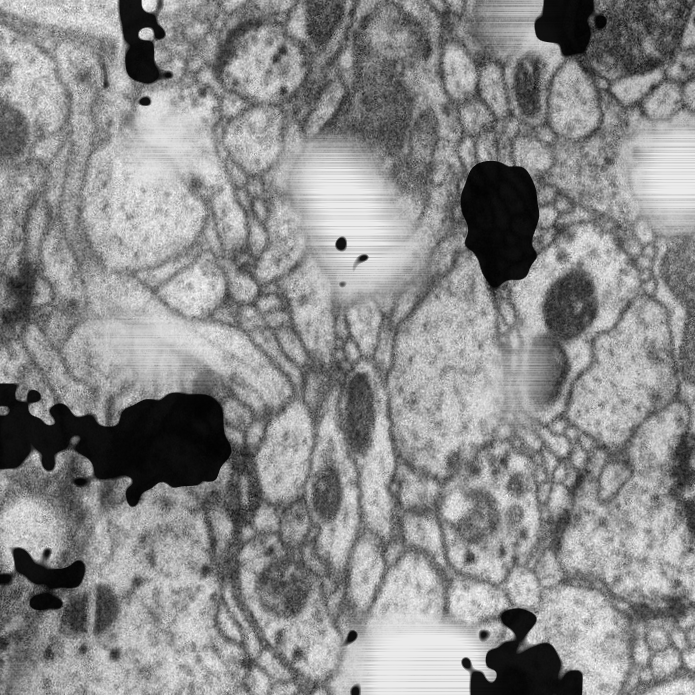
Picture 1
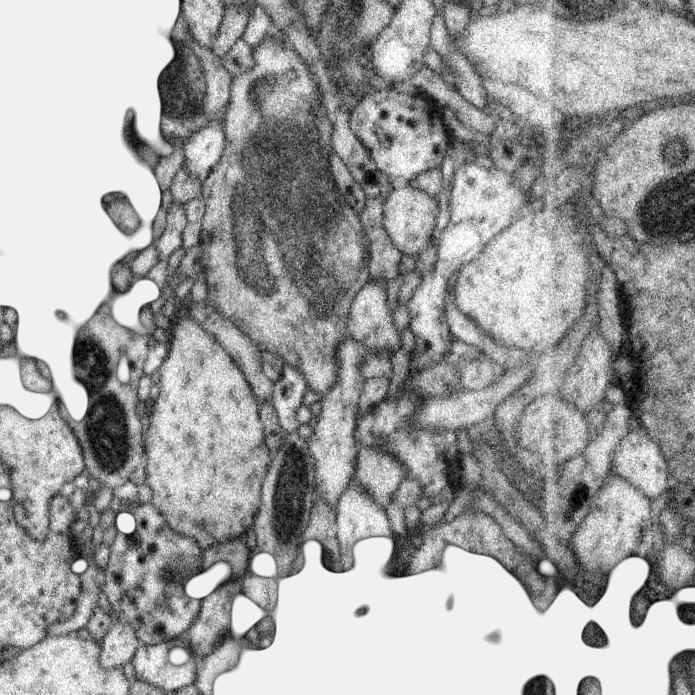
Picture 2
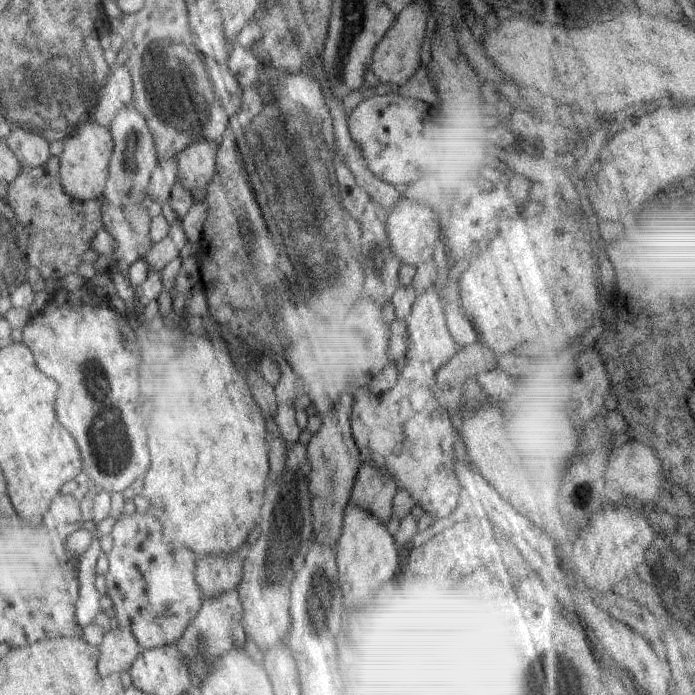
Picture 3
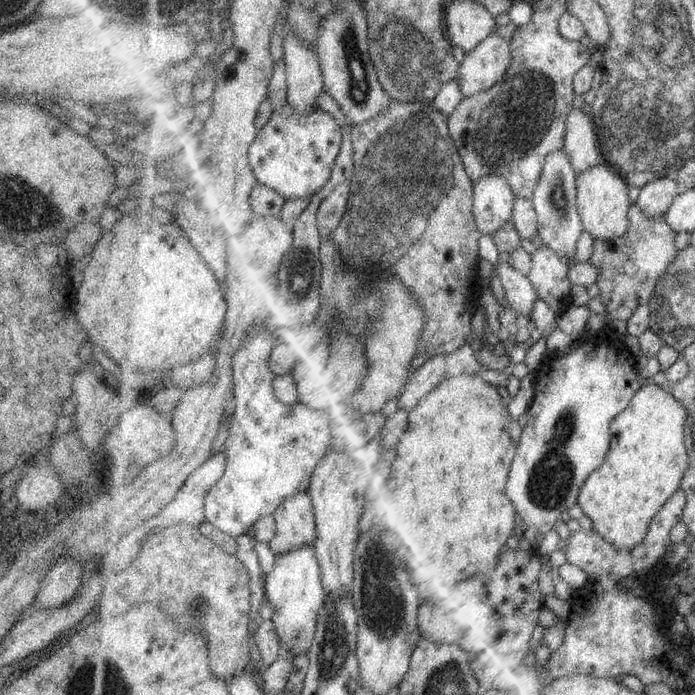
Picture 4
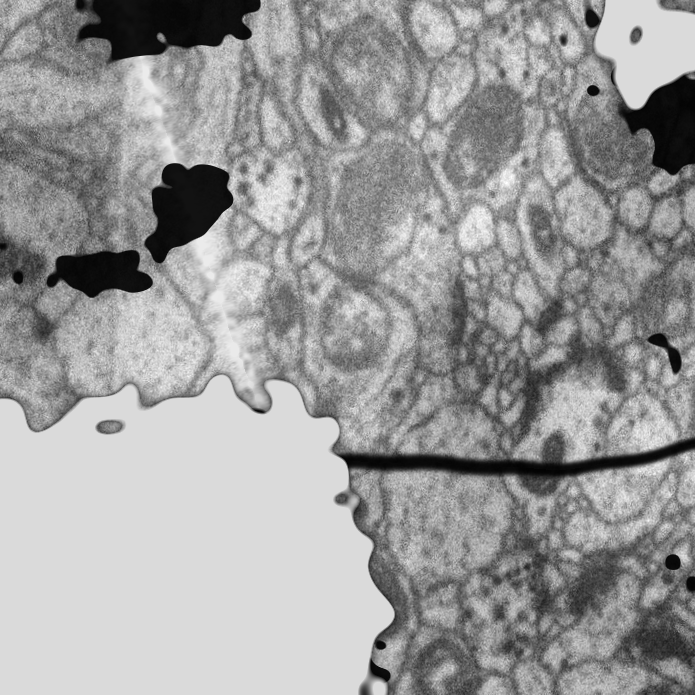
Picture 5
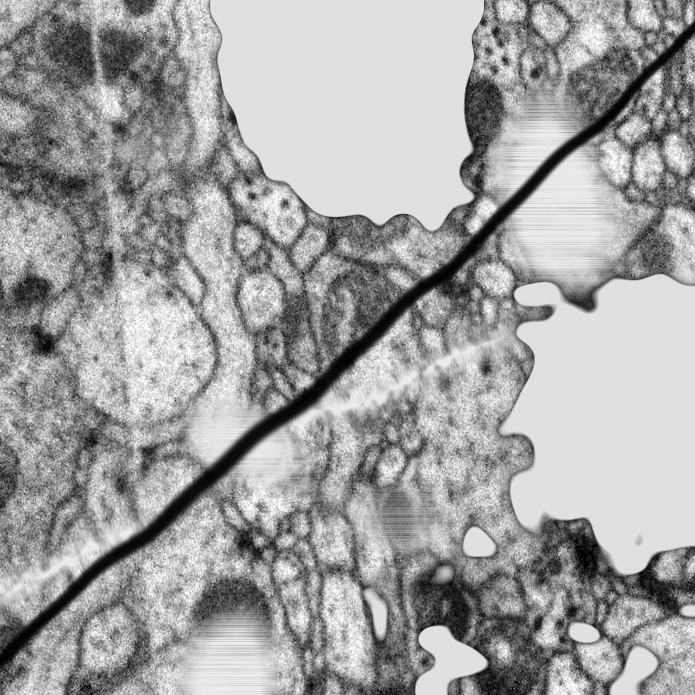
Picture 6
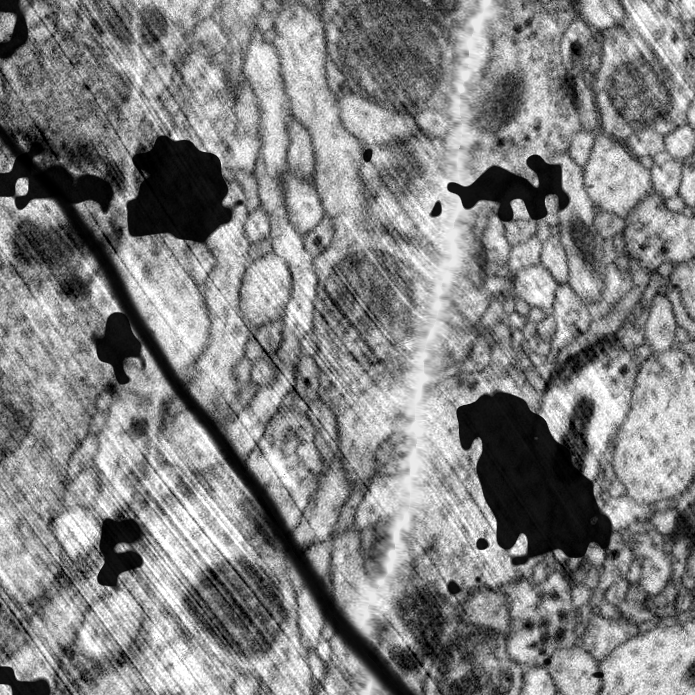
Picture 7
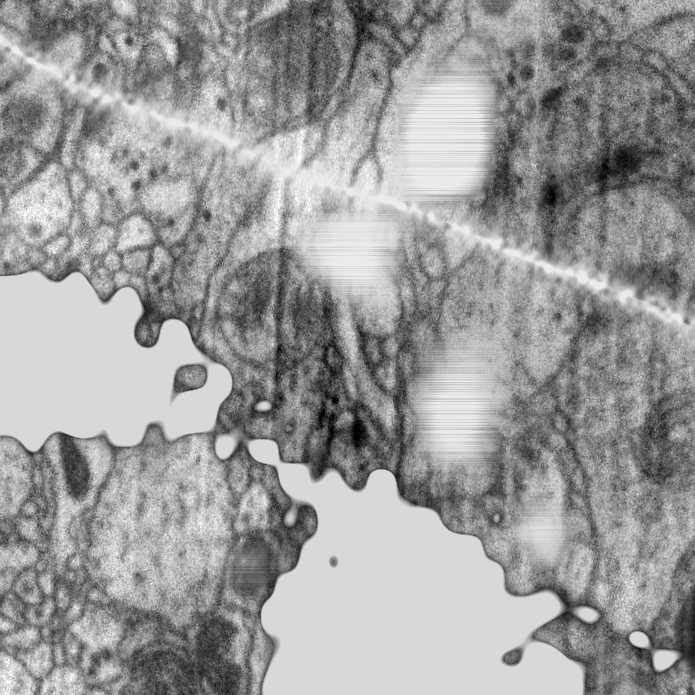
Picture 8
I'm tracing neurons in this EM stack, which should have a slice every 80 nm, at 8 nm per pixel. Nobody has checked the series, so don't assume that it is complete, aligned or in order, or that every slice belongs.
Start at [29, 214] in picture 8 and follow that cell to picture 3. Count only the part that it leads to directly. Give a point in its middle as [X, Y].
[82, 164]

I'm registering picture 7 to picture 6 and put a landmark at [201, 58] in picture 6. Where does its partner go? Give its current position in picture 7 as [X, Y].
[238, 32]

